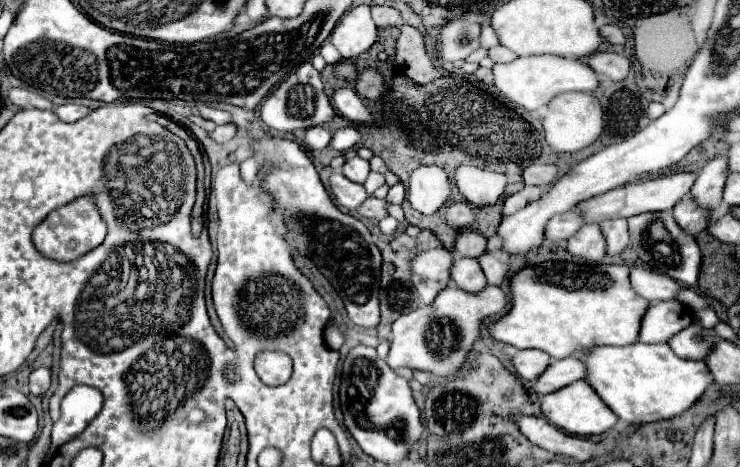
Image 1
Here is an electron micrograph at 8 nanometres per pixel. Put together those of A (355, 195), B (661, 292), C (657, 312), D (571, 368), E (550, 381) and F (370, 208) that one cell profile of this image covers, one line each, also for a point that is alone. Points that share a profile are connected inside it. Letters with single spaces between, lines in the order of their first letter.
A
B
C
D E
F

